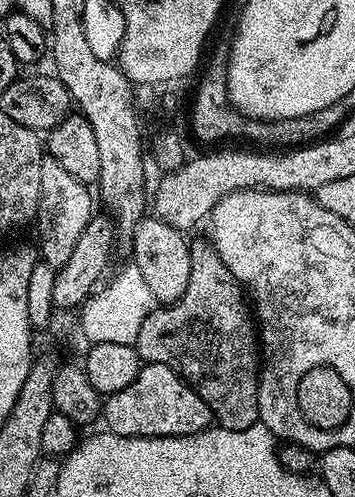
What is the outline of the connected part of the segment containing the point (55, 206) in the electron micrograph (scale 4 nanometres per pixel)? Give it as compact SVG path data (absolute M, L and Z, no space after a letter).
M45 157L42 161L42 189L40 190L40 204L36 210L34 228L36 227L36 235L40 238L38 255L47 267L58 269L70 261L70 253L74 253L74 245L78 245L78 237L82 237L82 229L86 229L86 225L92 220L94 214L94 208L92 208L94 195L93 192L91 195L88 191L91 191L89 184L70 177L70 173L66 173L66 169L62 169L62 165L58 165L58 161L54 161L51 157Z

